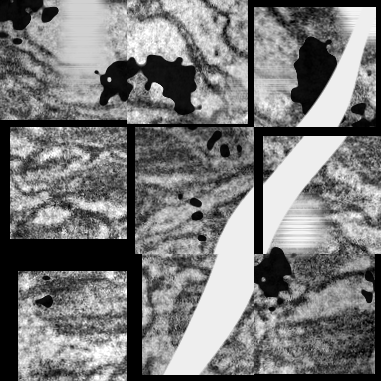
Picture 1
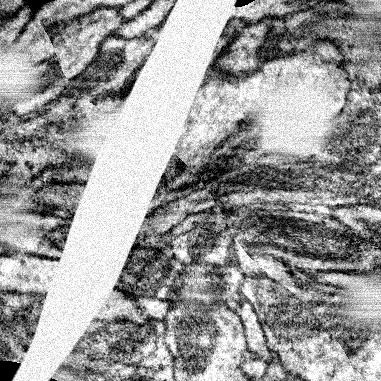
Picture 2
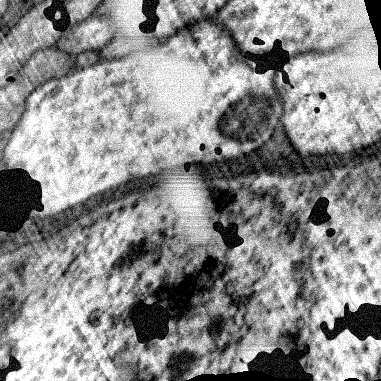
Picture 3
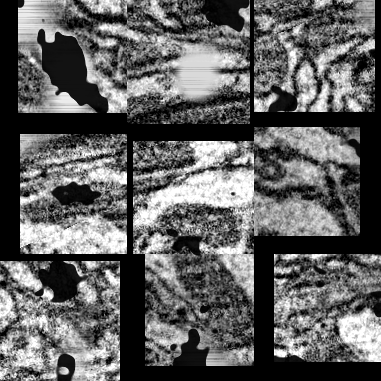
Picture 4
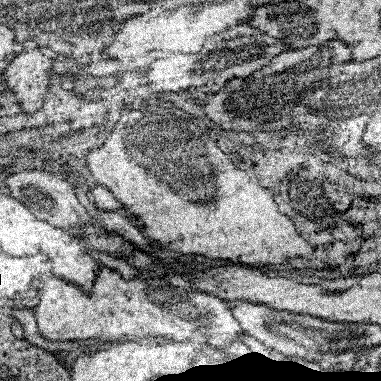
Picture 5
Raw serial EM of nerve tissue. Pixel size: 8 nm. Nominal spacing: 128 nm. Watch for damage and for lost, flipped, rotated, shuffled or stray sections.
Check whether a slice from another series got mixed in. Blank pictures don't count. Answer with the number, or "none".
3

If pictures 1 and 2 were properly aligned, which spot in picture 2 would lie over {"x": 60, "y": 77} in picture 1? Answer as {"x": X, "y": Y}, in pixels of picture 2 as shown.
{"x": 339, "y": 126}

